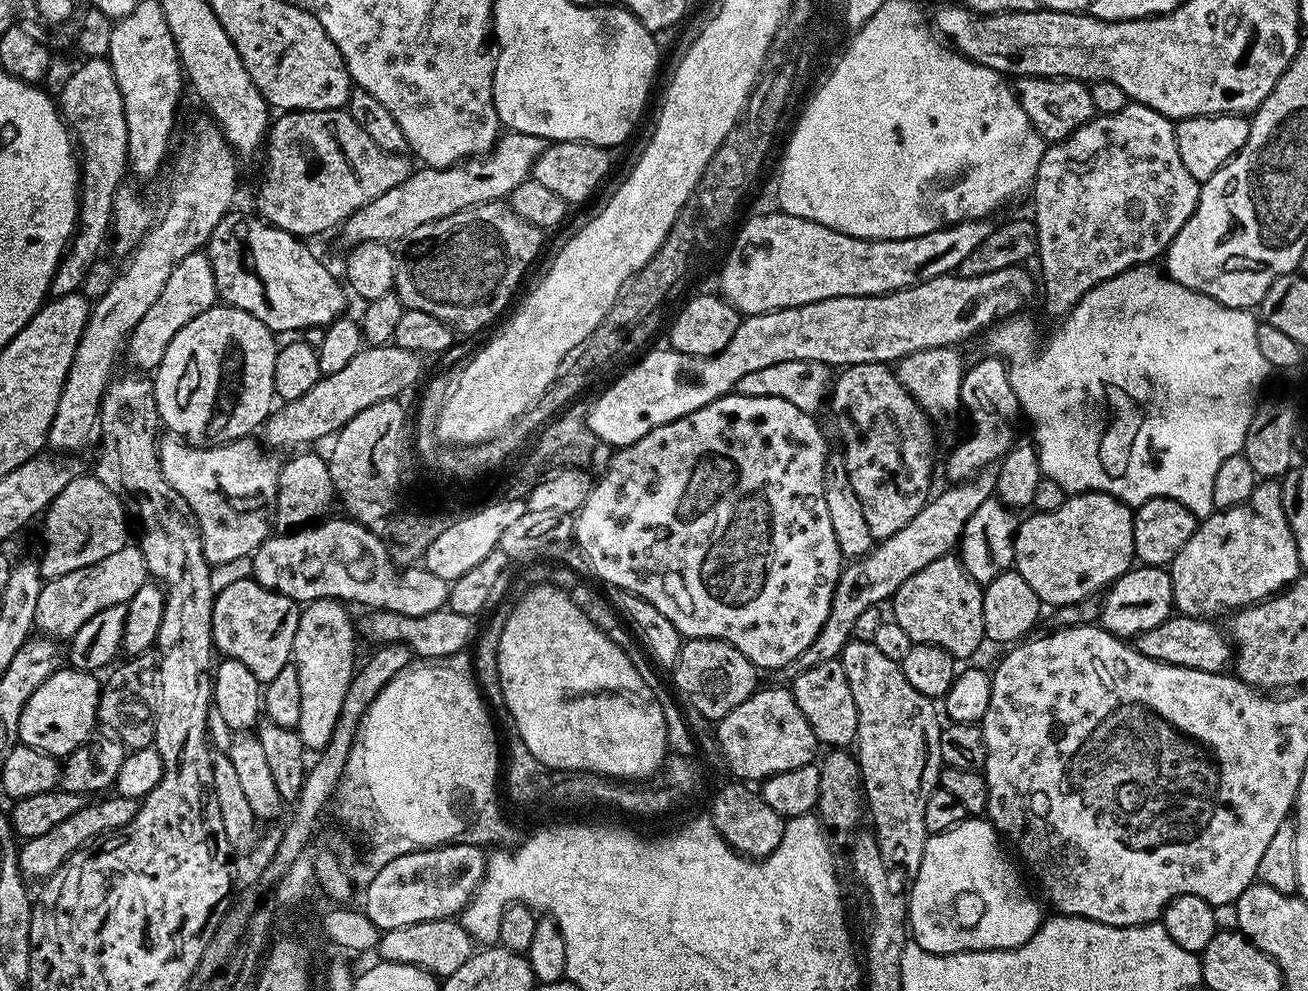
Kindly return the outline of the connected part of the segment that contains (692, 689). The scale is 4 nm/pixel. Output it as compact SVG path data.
M688 638L680 645L680 653L676 664L670 669L670 676L676 683L684 700L700 716L711 722L719 722L734 706L742 706L746 698L753 696L758 690L756 684L758 669L756 665L742 654L733 644L724 640L710 638Z

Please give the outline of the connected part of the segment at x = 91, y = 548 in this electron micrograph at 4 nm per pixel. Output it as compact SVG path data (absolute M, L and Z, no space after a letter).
M81 474L73 478L54 498L48 511L43 513L44 520L44 553L38 559L38 567L41 577L51 578L70 574L82 566L90 566L106 554L122 547L120 540L120 520L122 524L122 512L117 501L98 482L94 474Z

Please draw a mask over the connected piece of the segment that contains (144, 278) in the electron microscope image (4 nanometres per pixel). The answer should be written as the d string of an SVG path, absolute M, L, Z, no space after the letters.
M207 118L208 120L196 120L192 124L192 141L188 144L188 153L184 156L184 165L180 168L180 181L176 184L176 189L172 192L172 197L168 200L168 205L164 208L164 217L159 217L158 222L153 223L149 228L148 233L145 234L143 239L140 240L140 244L136 247L135 252L131 253L127 257L124 269L120 272L120 277L109 286L104 292L104 297L100 301L93 303L90 308L90 315L86 326L82 330L82 338L78 338L78 350L74 350L74 362L70 362L70 374L66 374L66 382L62 386L62 394L58 398L58 410L54 410L54 422L50 426L48 431L47 447L56 454L76 454L79 448L84 448L88 444L88 439L93 439L94 433L97 431L100 422L100 403L104 397L104 392L108 388L108 381L112 379L114 375L114 369L112 367L116 364L116 355L121 355L122 349L127 345L128 338L131 336L134 326L138 326L138 322L142 322L142 314L146 314L146 310L150 310L150 306L154 306L154 302L158 302L158 294L162 294L162 286L166 286L166 278L170 278L170 270L174 270L174 266L178 266L178 262L182 262L182 258L186 258L186 254L194 254L201 251L207 245L210 234L214 234L214 226L218 226L218 222L222 222L222 218L227 216L230 209L233 207L232 199L236 196L236 163L238 163L238 157L227 136L224 134L223 128L215 119Z

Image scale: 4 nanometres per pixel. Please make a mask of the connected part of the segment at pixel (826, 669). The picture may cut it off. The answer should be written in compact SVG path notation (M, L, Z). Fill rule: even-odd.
M839 659L822 662L805 672L791 677L790 687L798 710L806 714L810 730L814 730L821 745L830 744L833 749L847 749L856 739L858 710L854 706L854 694L850 694L850 682L846 682L846 670L842 670Z

